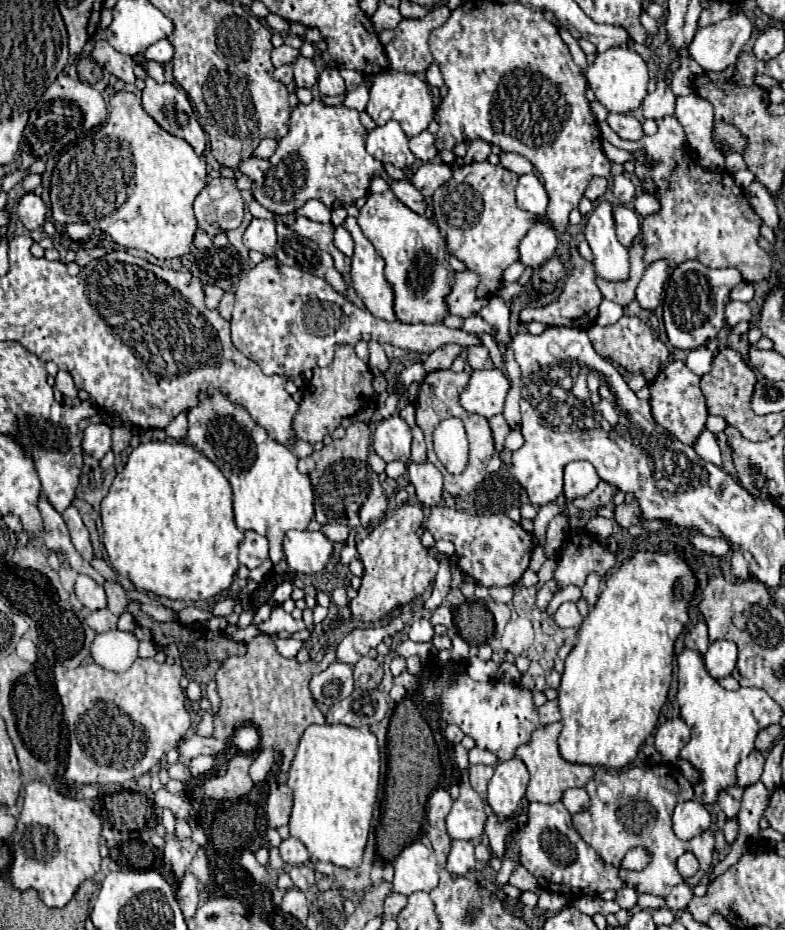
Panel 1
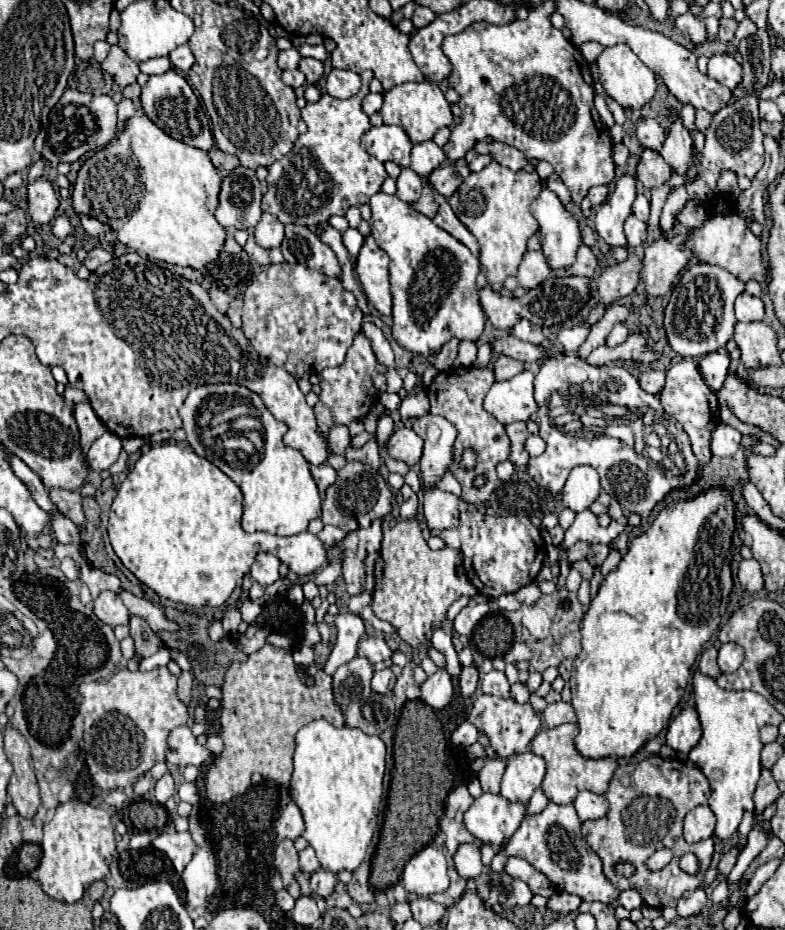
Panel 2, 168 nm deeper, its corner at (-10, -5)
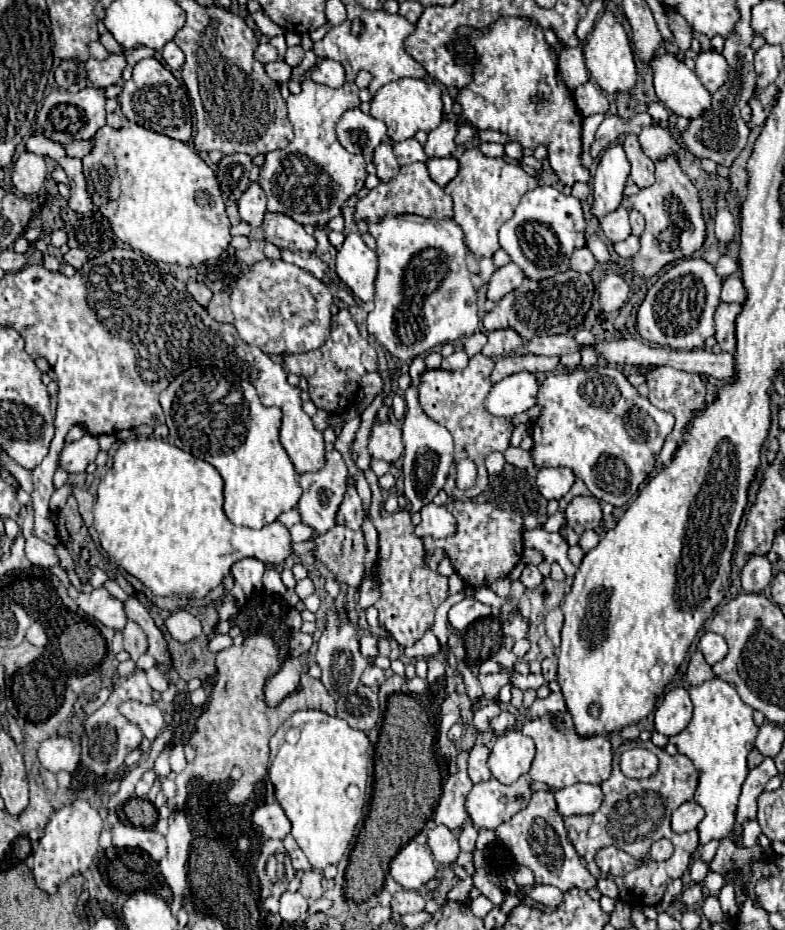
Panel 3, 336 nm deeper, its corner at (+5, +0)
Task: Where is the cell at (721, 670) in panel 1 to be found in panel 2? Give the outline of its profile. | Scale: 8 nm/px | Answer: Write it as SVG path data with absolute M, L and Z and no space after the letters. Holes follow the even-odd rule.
M724 643L718 649L718 665L722 673L734 673L744 659L744 649L736 643Z

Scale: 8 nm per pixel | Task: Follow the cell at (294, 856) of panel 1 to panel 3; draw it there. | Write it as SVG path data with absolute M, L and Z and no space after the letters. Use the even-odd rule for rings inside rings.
M299 848L293 850L293 852L289 852L289 856L291 856L291 862L293 862L293 868L295 870L309 870L311 868L309 860L305 858L305 854Z

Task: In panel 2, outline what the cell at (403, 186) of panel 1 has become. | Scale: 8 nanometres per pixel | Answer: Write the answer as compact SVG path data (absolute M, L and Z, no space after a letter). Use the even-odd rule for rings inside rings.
M410 167L408 169L400 169L400 175L396 179L396 197L400 197L406 203L412 203L420 197L422 191L422 177L416 175Z

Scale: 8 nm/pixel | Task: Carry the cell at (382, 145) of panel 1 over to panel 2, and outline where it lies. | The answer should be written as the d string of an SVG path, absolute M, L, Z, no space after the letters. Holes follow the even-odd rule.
M400 125L370 127L362 137L362 145L380 161L394 161L400 167L410 165L412 143Z

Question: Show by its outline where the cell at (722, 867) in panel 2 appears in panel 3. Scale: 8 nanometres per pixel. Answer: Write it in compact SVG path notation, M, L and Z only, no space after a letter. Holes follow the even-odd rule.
M697 858L697 860L693 860L689 872L691 872L691 880L693 882L703 882L703 878L711 872L709 870L709 862L703 862L701 858Z

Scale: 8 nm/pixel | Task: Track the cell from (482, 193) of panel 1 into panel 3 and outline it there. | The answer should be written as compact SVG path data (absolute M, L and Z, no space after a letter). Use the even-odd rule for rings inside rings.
M469 148L459 158L457 176L445 186L445 192L453 198L453 220L461 226L465 234L465 244L477 260L491 258L499 250L497 232L513 216L521 196L539 184L537 178L525 174L517 164L507 162L505 158L487 158L479 148Z

